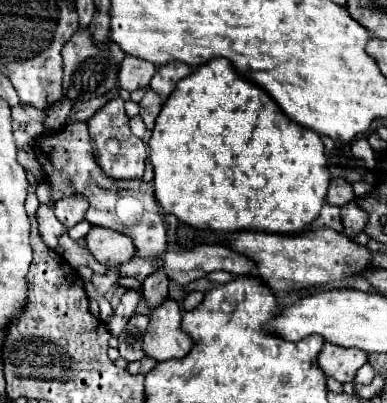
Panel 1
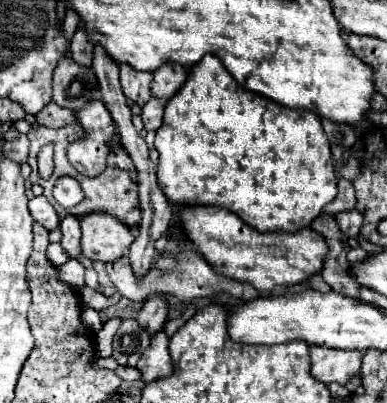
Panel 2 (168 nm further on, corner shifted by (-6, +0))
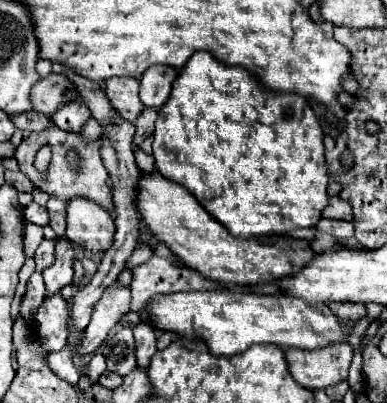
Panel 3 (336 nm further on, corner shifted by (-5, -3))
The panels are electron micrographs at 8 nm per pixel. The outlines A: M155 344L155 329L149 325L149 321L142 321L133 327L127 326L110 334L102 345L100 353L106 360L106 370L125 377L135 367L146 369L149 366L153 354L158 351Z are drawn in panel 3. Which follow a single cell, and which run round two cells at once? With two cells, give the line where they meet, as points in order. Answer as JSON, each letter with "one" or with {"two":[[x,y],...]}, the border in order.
{"A":{"two":[[132,327],[135,347],[136,366]]}}

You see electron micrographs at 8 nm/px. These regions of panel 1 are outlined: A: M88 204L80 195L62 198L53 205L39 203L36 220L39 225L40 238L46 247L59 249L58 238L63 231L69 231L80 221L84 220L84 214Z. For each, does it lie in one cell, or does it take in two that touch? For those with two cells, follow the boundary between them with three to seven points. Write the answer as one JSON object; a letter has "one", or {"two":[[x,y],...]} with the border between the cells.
{"A":{"two":[[52,205],[55,217],[68,230]]}}

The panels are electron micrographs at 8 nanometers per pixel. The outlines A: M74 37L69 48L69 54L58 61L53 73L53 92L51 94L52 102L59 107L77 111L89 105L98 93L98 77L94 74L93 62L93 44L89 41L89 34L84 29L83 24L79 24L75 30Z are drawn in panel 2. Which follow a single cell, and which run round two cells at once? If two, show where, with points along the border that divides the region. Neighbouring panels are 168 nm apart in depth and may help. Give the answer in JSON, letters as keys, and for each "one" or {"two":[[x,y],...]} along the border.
{"A":{"two":[[69,53],[75,62],[91,66]]}}

